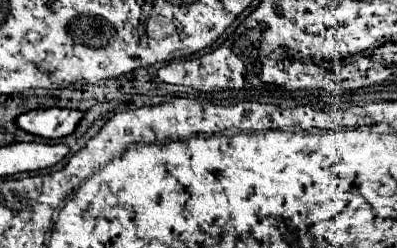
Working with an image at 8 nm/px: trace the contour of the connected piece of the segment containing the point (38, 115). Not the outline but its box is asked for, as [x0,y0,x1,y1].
[17,107,83,139]

